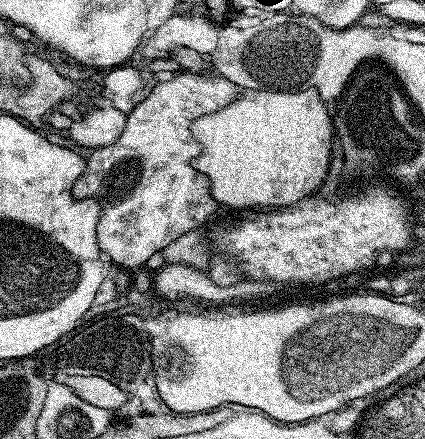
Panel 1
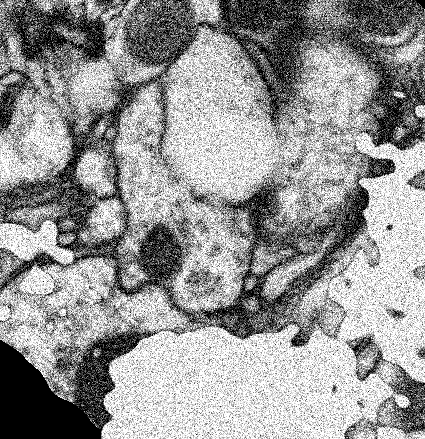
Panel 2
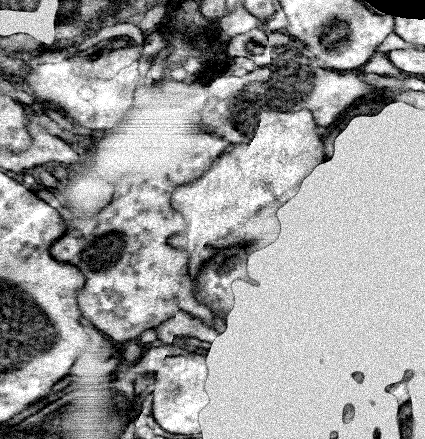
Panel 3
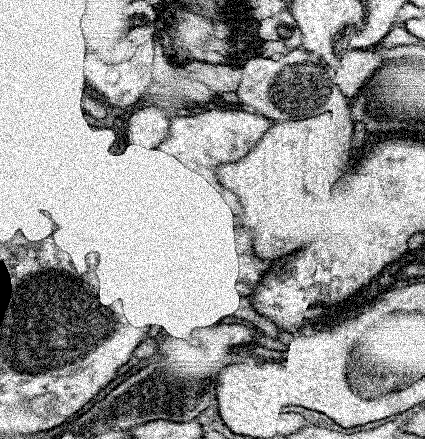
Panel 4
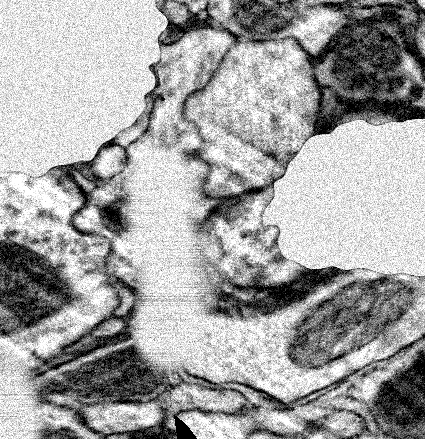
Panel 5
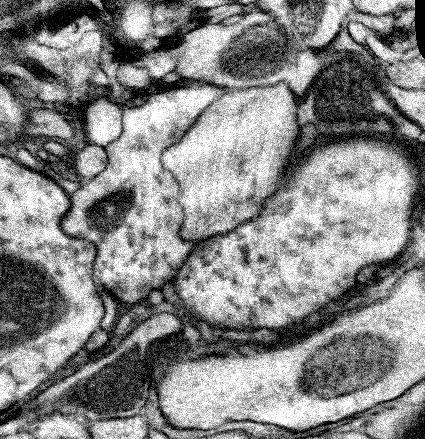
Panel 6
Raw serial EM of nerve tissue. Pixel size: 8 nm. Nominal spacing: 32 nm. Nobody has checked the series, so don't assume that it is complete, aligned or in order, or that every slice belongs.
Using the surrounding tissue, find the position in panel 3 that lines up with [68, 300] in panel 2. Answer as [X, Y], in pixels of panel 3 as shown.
[2, 220]

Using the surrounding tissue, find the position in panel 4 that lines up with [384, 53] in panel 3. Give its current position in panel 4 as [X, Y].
[400, 24]

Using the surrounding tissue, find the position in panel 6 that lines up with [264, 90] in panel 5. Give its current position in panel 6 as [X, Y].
[242, 134]

